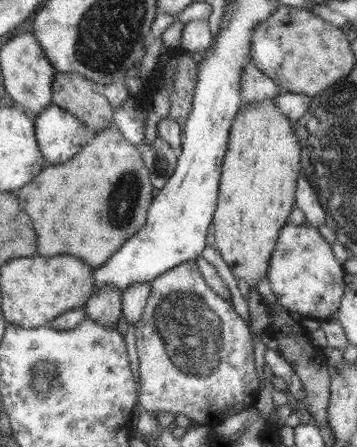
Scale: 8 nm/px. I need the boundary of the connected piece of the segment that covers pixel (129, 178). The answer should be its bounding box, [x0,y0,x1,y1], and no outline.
[18,123,154,268]

